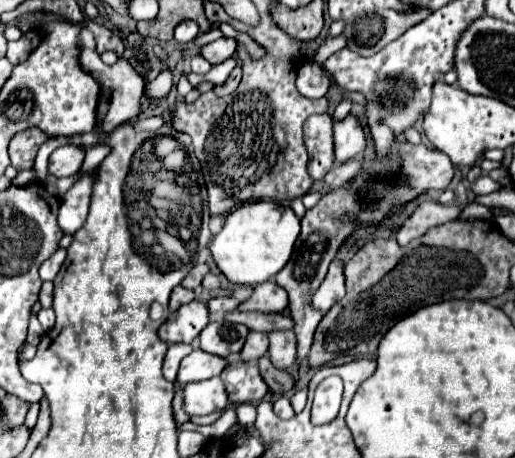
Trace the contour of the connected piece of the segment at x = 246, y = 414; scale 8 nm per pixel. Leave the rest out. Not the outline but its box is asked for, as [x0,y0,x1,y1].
[235,403,257,429]

